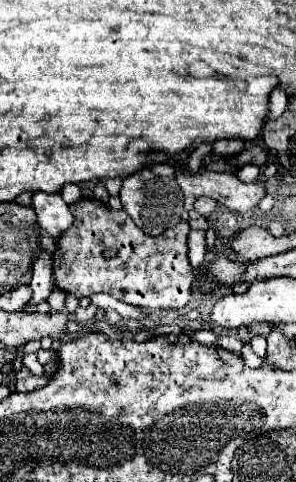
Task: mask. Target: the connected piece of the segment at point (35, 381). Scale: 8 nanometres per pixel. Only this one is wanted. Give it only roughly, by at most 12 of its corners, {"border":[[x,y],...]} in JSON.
{"border":[[30,376],[16,380],[18,392],[32,392],[48,382],[42,378]]}

